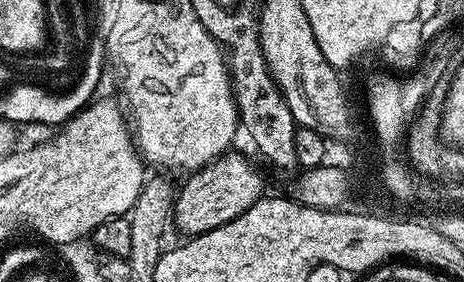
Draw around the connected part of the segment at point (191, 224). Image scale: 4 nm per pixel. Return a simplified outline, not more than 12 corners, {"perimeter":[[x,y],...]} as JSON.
{"perimeter":[[237,150],[179,185],[174,224],[185,237],[234,222],[265,195]]}

